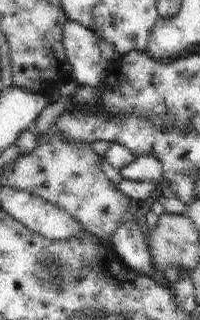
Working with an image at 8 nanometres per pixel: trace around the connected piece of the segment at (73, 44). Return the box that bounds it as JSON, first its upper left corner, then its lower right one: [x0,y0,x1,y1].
[63,18,109,86]

